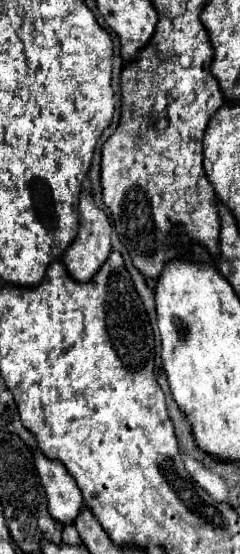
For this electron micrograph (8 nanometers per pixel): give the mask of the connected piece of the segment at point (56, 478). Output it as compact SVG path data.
M40 450L34 452L34 464L40 474L42 488L46 492L48 512L58 522L72 524L76 512L84 506L82 492L78 490L76 482L72 480L72 476L68 476L66 468L60 462L46 458Z

